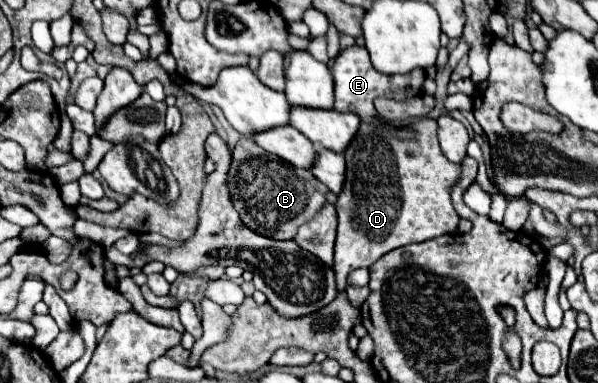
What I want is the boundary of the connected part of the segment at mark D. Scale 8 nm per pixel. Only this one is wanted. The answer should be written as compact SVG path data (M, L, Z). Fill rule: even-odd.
M419 119L413 121L411 125L413 137L411 139L401 139L381 125L369 125L361 123L353 143L349 143L349 149L345 149L343 157L347 163L345 169L345 185L341 193L337 195L337 239L335 239L335 261L333 261L333 271L335 271L335 283L337 291L343 293L347 285L347 275L353 269L369 267L373 265L379 257L385 253L405 247L409 243L421 243L429 241L447 233L455 233L459 215L455 213L451 205L451 195L449 187L457 183L461 175L461 167L457 163L451 163L437 141L437 121L435 119Z

